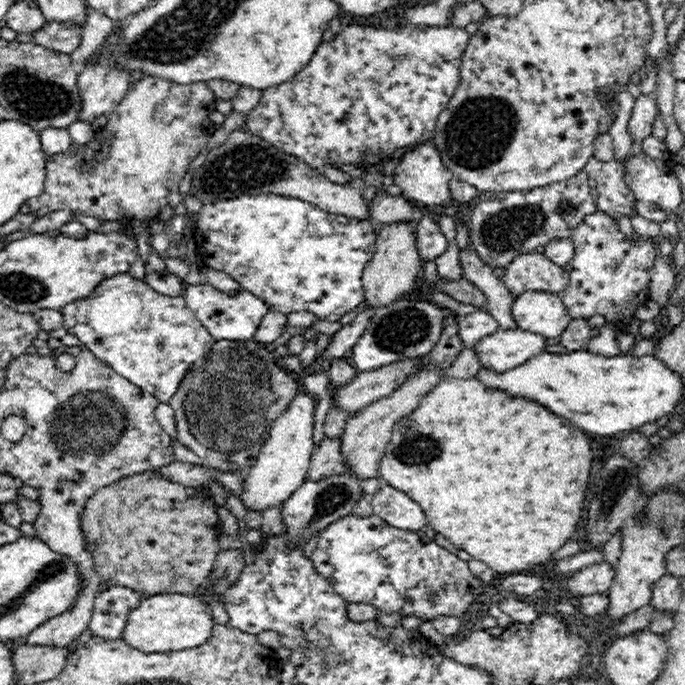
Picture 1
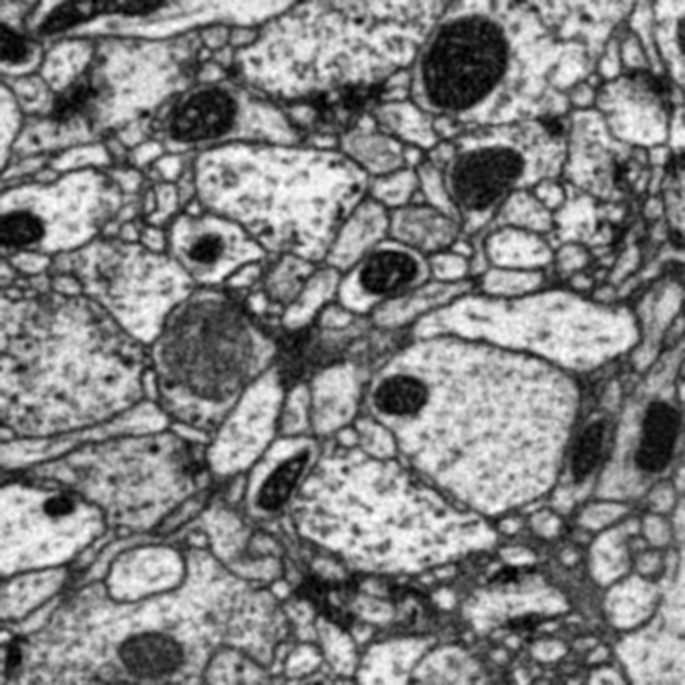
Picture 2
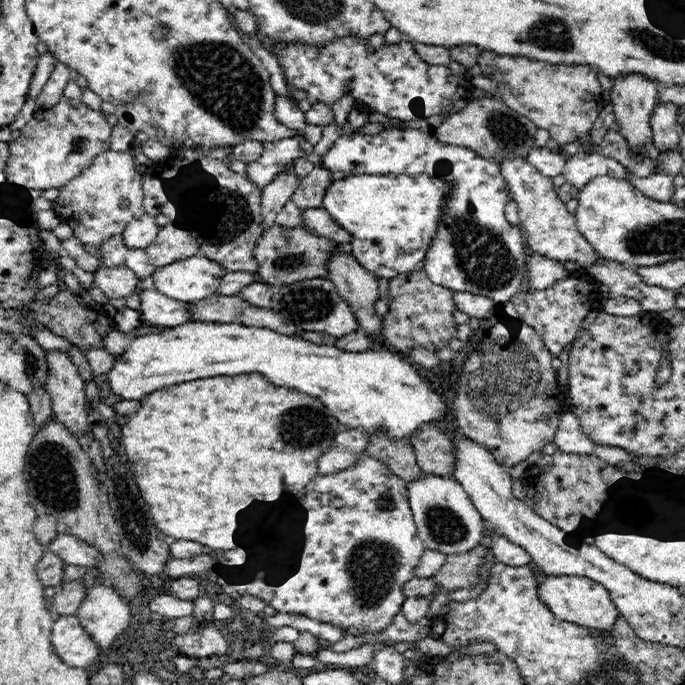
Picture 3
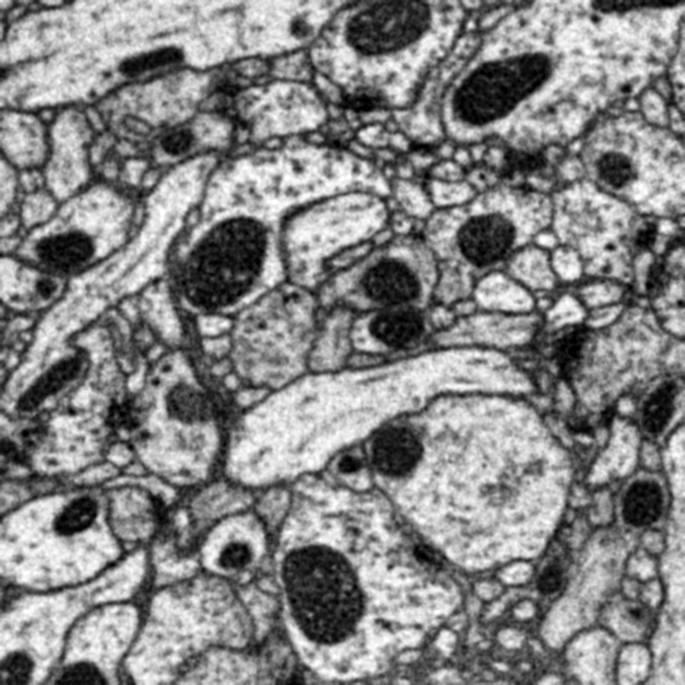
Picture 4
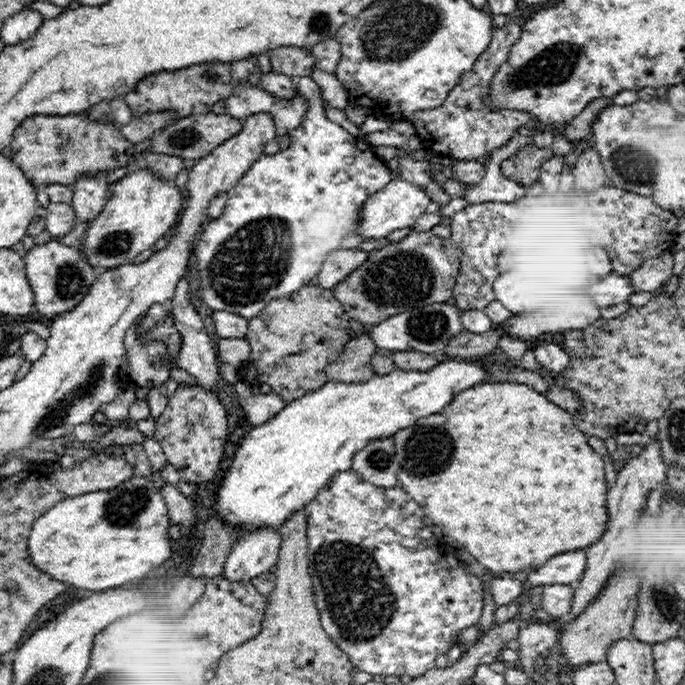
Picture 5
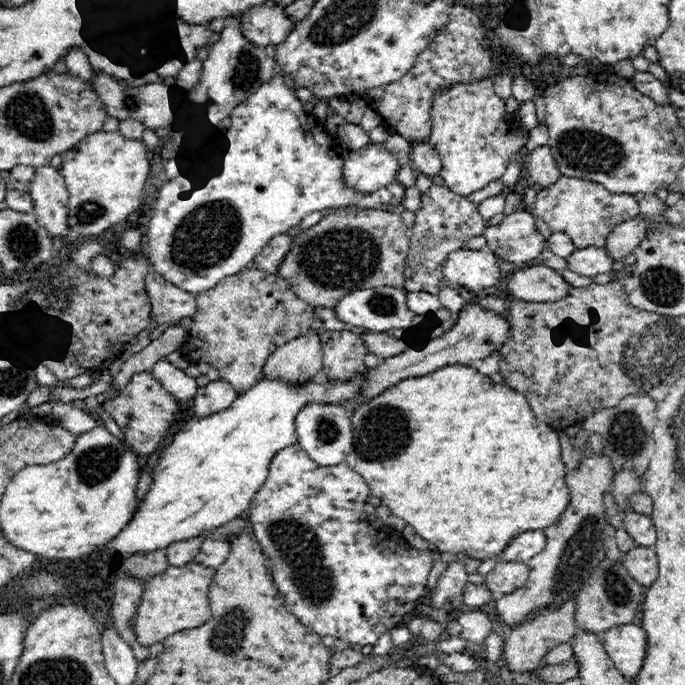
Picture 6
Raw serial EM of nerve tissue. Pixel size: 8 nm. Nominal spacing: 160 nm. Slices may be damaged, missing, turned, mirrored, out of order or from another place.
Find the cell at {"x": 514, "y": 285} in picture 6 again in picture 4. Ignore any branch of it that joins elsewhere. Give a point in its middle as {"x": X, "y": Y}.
{"x": 499, "y": 331}

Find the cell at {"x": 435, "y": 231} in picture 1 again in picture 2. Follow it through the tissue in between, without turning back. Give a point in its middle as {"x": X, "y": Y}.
{"x": 394, "y": 190}

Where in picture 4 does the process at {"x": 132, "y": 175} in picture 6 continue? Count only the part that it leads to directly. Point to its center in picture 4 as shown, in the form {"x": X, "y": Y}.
{"x": 85, "y": 230}

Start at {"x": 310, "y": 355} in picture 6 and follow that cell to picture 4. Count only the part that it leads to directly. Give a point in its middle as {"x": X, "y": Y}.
{"x": 331, "y": 351}

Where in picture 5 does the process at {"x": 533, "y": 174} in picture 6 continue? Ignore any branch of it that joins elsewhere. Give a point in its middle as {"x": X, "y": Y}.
{"x": 588, "y": 173}

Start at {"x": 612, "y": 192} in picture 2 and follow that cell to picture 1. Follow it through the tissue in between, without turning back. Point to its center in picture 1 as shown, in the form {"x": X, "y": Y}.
{"x": 614, "y": 198}

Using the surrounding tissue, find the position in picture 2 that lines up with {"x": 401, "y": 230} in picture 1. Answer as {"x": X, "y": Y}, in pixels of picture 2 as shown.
{"x": 384, "y": 172}

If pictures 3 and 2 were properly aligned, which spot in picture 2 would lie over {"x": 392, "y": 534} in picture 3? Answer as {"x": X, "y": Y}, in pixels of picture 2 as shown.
{"x": 315, "y": 507}

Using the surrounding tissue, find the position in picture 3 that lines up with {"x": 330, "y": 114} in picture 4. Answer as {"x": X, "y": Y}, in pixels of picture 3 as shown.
{"x": 372, "y": 93}

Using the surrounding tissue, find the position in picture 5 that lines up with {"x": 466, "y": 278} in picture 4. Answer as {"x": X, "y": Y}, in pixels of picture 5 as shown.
{"x": 493, "y": 276}

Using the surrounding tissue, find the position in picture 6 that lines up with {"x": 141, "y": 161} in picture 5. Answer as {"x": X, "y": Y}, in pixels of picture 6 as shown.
{"x": 98, "y": 138}

